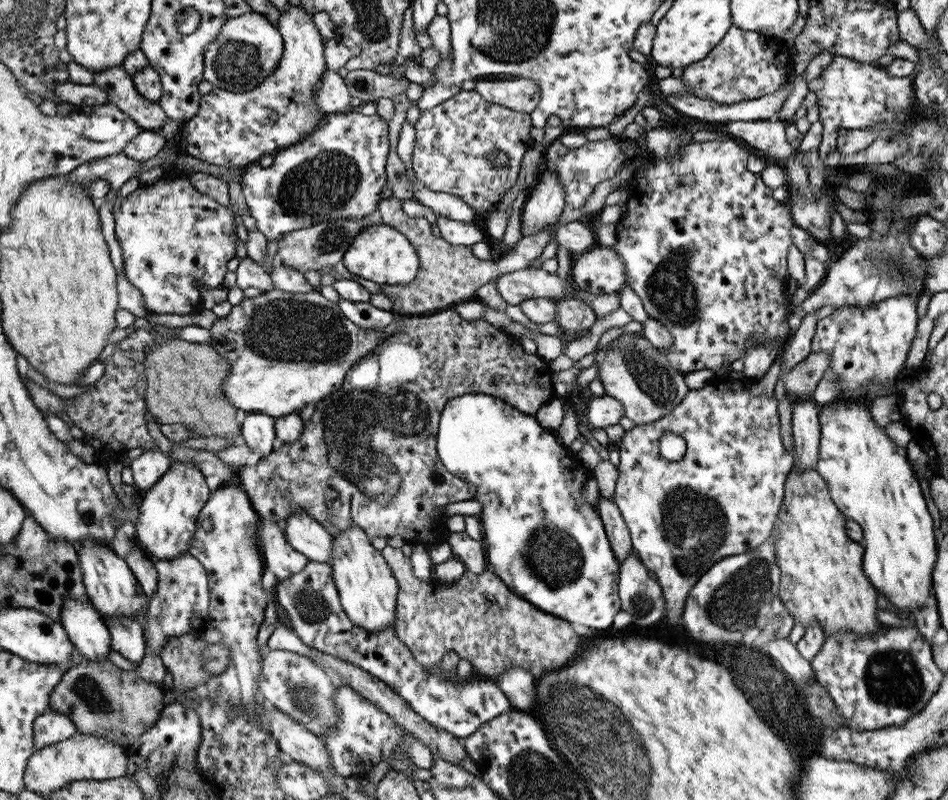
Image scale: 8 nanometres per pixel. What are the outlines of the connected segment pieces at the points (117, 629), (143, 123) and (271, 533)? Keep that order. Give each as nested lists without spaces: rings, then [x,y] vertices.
[[[110,617],[112,649],[129,661],[138,661],[145,655],[145,632],[137,617]]]
[[[123,66],[94,73],[93,85],[108,94],[108,104],[117,106],[128,113],[141,126],[142,130],[161,131],[170,118],[162,107],[138,93],[131,76]]]
[[[258,522],[258,546],[265,560],[265,570],[276,573],[278,580],[302,572],[309,559],[292,548],[282,529],[282,523]]]

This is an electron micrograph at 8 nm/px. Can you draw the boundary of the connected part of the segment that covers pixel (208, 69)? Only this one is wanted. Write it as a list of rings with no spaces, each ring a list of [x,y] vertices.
[[[252,11],[236,18],[230,17],[222,25],[221,34],[206,47],[205,80],[214,88],[232,93],[254,91],[280,67],[284,50],[281,32],[266,16]]]

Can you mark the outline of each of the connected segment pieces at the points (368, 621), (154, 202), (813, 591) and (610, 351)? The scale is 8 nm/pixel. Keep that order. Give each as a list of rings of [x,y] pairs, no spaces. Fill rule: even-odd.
[[[356,523],[333,537],[331,567],[333,581],[339,592],[339,602],[354,625],[376,633],[395,625],[398,581],[380,550],[372,545],[368,535]]]
[[[165,174],[151,185],[139,186],[132,194],[121,194],[112,202],[112,209],[116,220],[115,236],[123,252],[125,275],[142,293],[148,312],[180,316],[193,314],[202,298],[196,282],[202,282],[208,288],[222,288],[228,272],[226,264],[236,256],[234,214],[218,200],[208,198],[206,193],[196,192],[188,182],[188,174],[172,174],[170,178]]]
[[[816,469],[789,474],[785,483],[785,498],[771,532],[776,536],[775,560],[781,571],[778,596],[796,623],[806,627],[812,621],[820,621],[826,636],[842,631],[874,635],[884,625],[877,620],[878,596],[862,567],[865,554],[862,542],[855,541],[846,533],[847,519],[829,496],[826,482]]]
[[[638,332],[632,339],[619,336],[604,347],[599,346],[586,364],[598,365],[598,376],[604,386],[604,394],[619,400],[624,406],[625,416],[635,425],[655,422],[670,414],[676,405],[688,394],[688,385],[684,381],[685,373],[676,370],[666,355],[658,352],[650,341]]]

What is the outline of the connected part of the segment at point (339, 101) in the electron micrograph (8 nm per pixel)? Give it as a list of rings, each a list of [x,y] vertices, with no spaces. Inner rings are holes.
[[[327,69],[325,76],[322,76],[320,84],[315,89],[314,104],[326,115],[342,113],[346,112],[345,109],[351,104],[352,97],[345,80],[338,71],[333,72]]]

